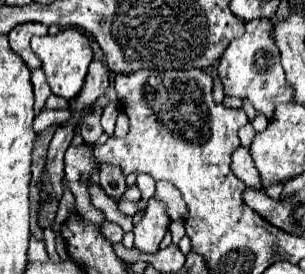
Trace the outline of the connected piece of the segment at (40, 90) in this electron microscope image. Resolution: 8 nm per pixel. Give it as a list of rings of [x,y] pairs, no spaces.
[[[42,68],[32,70],[30,80],[32,80],[32,86],[34,86],[34,100],[36,100],[36,102],[34,102],[34,110],[36,110],[36,114],[40,114],[40,112],[44,110],[46,98],[48,98],[52,92],[50,92],[50,86],[48,86],[48,82],[46,82],[46,78],[44,78]]]

